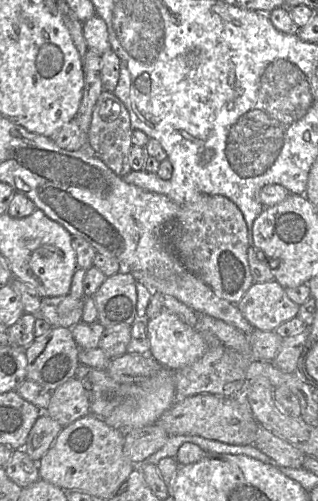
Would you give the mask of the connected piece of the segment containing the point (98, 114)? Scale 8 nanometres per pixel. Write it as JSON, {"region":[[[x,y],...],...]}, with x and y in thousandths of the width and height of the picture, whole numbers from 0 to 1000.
{"region":[[[324,180],[311,190],[277,259],[283,301],[308,311],[365,349],[387,353],[415,337],[406,327],[406,301],[415,291],[409,230],[377,198],[355,184]]]}

